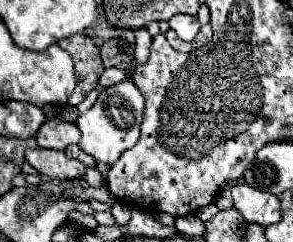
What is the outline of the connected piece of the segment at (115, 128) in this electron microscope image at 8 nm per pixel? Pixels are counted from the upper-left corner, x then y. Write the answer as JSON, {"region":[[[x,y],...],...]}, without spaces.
{"region":[[[124,79],[124,83],[106,87],[100,91],[92,109],[82,113],[76,121],[76,125],[82,133],[82,141],[78,143],[78,147],[84,153],[92,155],[96,161],[112,165],[120,157],[122,151],[132,149],[132,145],[136,145],[136,141],[140,137],[142,115],[144,115],[144,97],[136,89],[134,83]]]}

